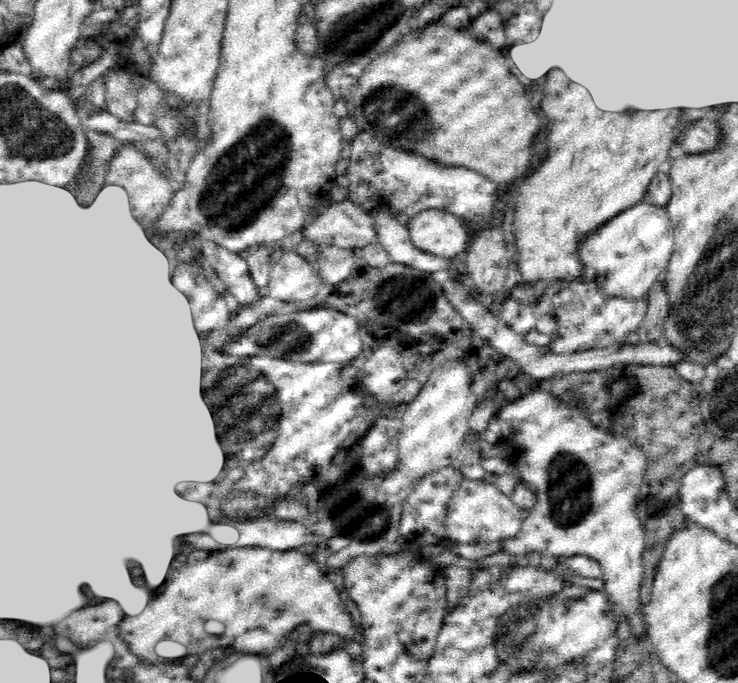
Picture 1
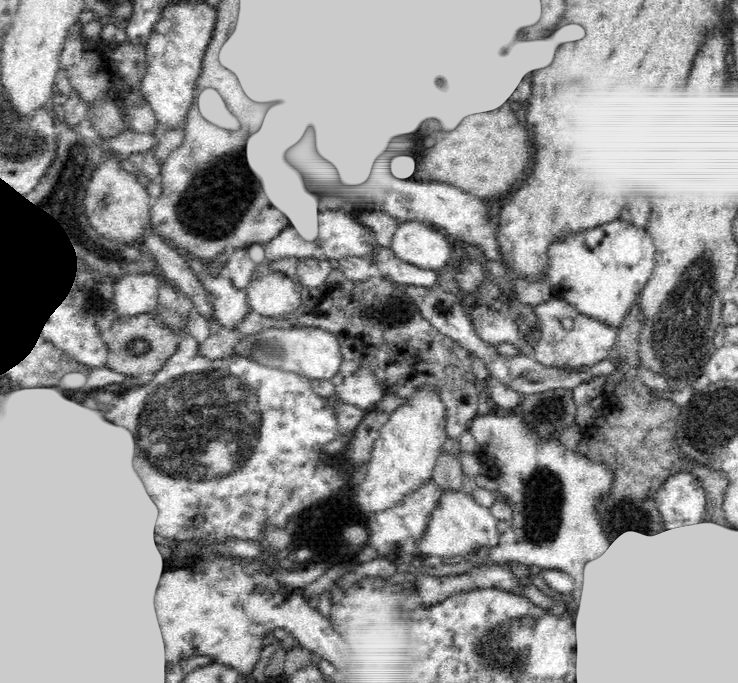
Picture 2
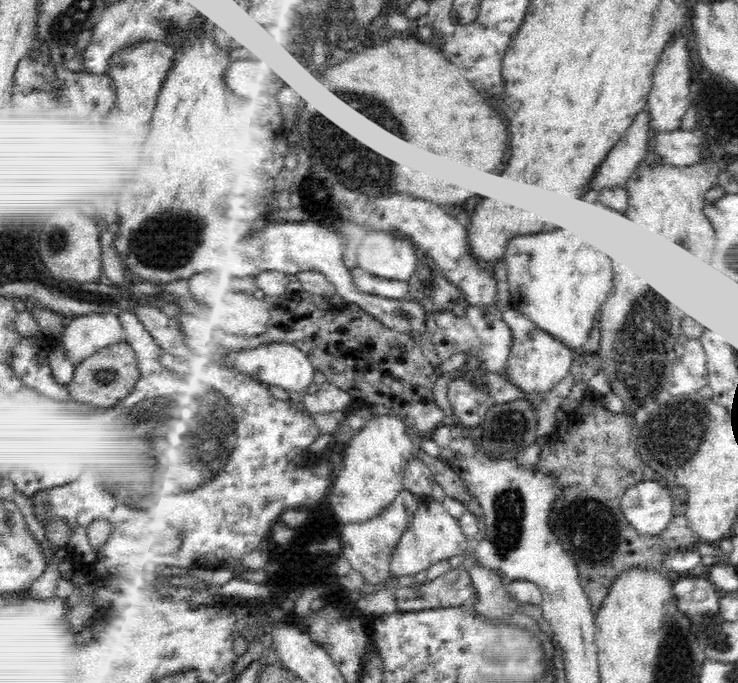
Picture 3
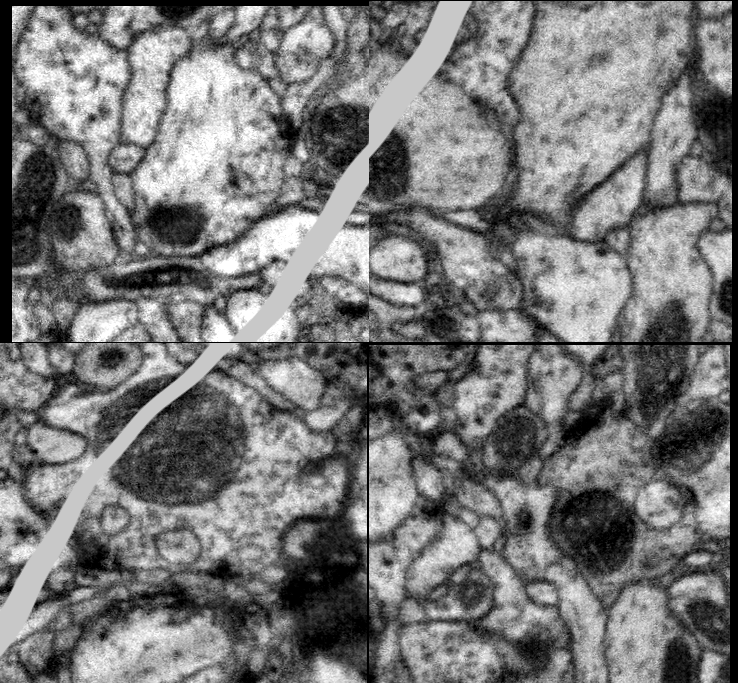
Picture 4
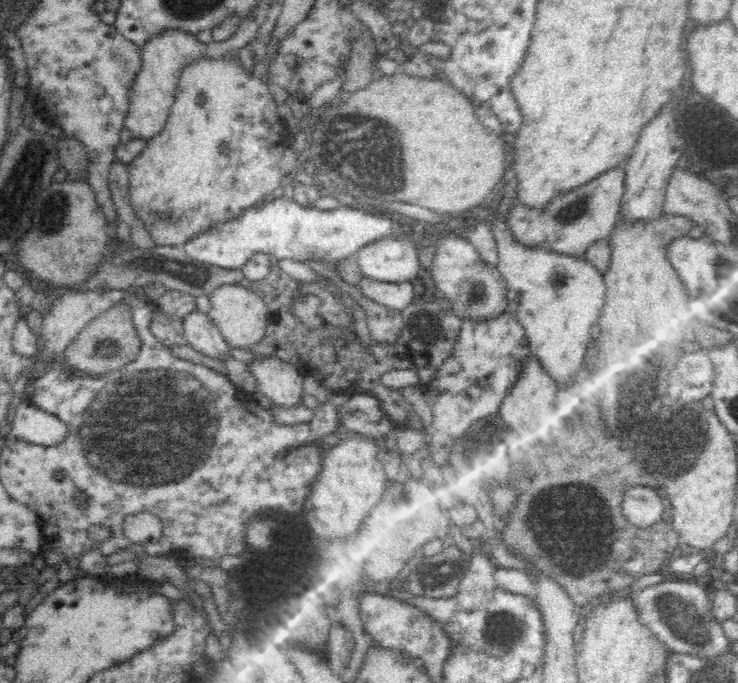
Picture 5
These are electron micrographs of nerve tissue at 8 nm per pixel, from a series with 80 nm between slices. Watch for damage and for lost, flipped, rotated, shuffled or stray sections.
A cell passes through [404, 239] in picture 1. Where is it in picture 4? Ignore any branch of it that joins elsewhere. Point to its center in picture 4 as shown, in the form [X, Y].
[403, 295]

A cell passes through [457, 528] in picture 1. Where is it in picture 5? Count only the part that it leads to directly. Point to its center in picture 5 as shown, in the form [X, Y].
[386, 558]

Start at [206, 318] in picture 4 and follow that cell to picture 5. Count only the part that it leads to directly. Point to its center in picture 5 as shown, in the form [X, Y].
[201, 335]

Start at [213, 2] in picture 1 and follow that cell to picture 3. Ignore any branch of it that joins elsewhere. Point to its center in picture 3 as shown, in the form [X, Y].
[138, 72]

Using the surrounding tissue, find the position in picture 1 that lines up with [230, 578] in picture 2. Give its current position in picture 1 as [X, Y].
[256, 569]

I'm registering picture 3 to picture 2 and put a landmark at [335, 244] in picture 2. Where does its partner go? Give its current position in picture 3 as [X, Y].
[296, 258]

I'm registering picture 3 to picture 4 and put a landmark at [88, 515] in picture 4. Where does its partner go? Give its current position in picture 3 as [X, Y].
[72, 531]

